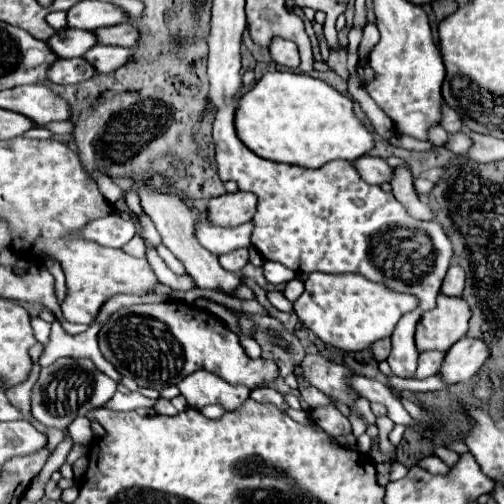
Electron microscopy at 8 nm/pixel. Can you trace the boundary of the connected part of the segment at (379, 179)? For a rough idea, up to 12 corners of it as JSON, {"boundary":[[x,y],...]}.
{"boundary":[[363,156],[355,168],[369,184],[391,182],[393,168],[383,158]]}

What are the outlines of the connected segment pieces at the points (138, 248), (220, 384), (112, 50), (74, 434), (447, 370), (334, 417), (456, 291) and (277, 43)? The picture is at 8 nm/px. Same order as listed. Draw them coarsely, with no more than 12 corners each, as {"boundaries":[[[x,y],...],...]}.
{"boundaries":[[[139,236],[123,246],[123,252],[145,258],[145,242]],[[207,370],[179,382],[191,408],[223,404],[235,410],[249,388]],[[97,44],[83,58],[99,72],[115,72],[131,48]],[[87,416],[75,418],[69,426],[71,438],[77,444],[93,440]],[[463,336],[439,376],[467,382],[489,356],[485,340]],[[335,406],[311,410],[311,418],[331,436],[351,432],[349,420]],[[451,264],[441,292],[461,296],[465,270]],[[275,36],[269,44],[273,62],[297,68],[295,42]]]}

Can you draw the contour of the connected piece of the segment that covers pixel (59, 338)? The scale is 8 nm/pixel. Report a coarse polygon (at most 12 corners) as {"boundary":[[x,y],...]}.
{"boundary":[[51,324],[51,336],[41,366],[57,358],[89,358],[115,382],[121,374],[97,348],[99,324],[71,336],[61,324]]}

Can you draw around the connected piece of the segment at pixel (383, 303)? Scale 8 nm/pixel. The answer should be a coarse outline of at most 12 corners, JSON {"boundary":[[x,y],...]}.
{"boundary":[[313,272],[293,304],[339,350],[365,350],[419,306],[361,274]]}

